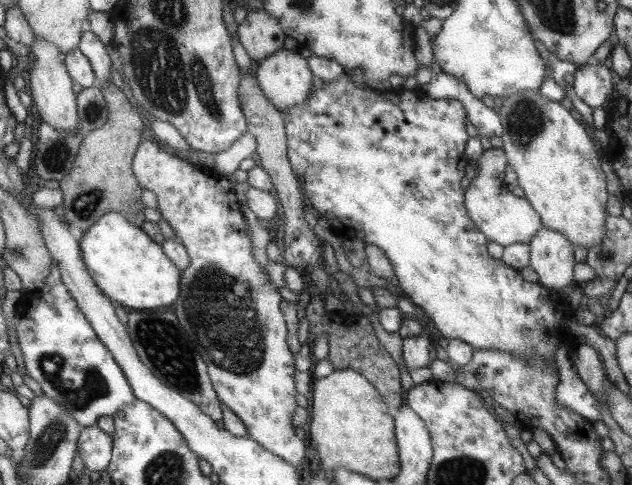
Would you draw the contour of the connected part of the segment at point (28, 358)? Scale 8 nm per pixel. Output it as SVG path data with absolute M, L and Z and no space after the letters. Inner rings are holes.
M52 259L51 264L51 272L41 289L22 291L20 302L16 307L19 312L16 326L17 342L29 376L41 385L44 394L56 399L61 406L65 406L68 414L76 419L81 427L94 426L102 417L115 417L115 414L120 413L125 406L133 405L137 399L136 393L128 378L125 377L120 363L113 358L112 351L99 340L92 323L85 318L80 307L77 306L76 299L63 284L57 260Z

